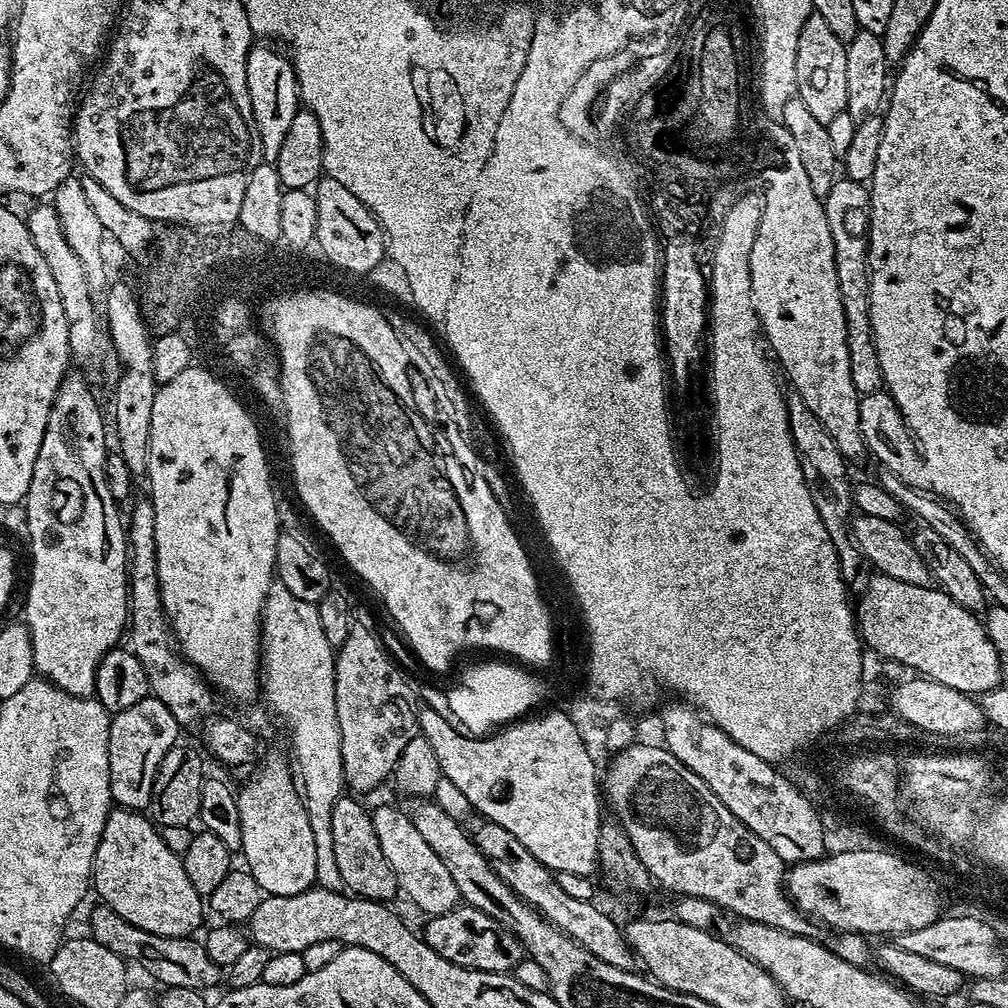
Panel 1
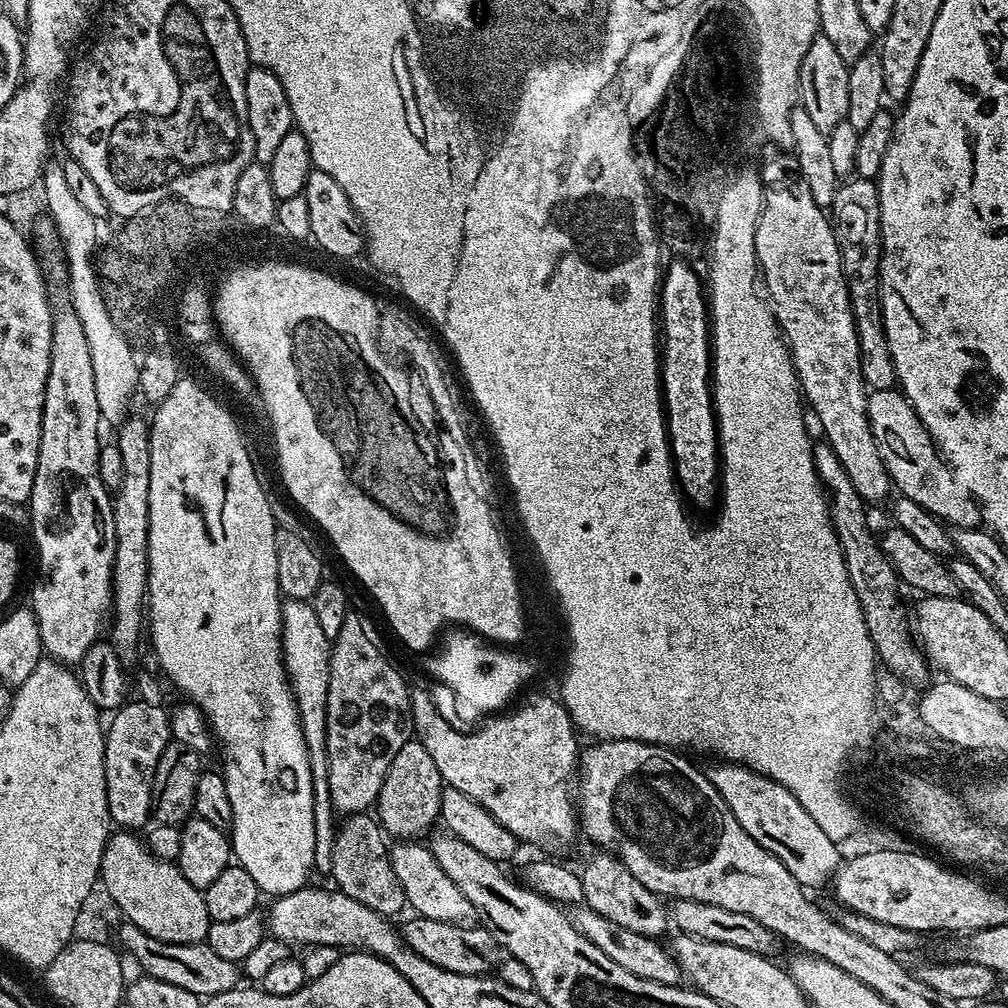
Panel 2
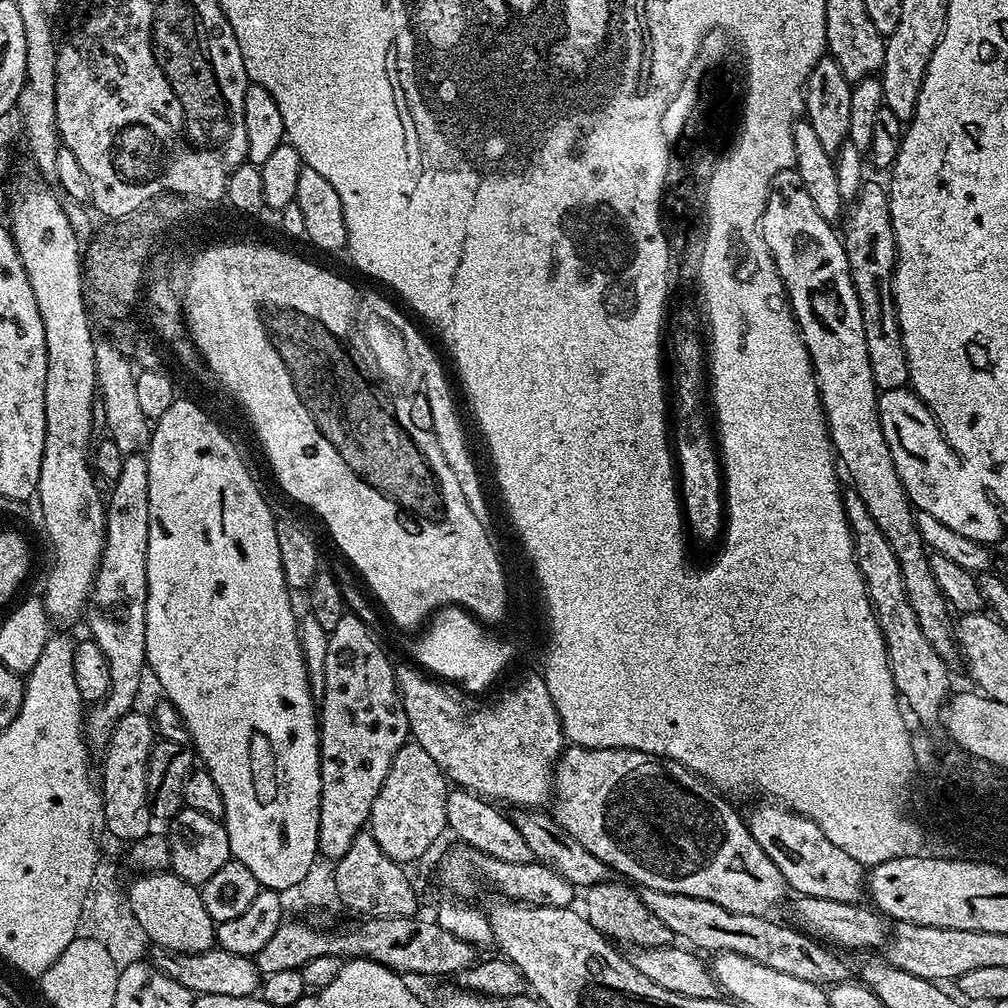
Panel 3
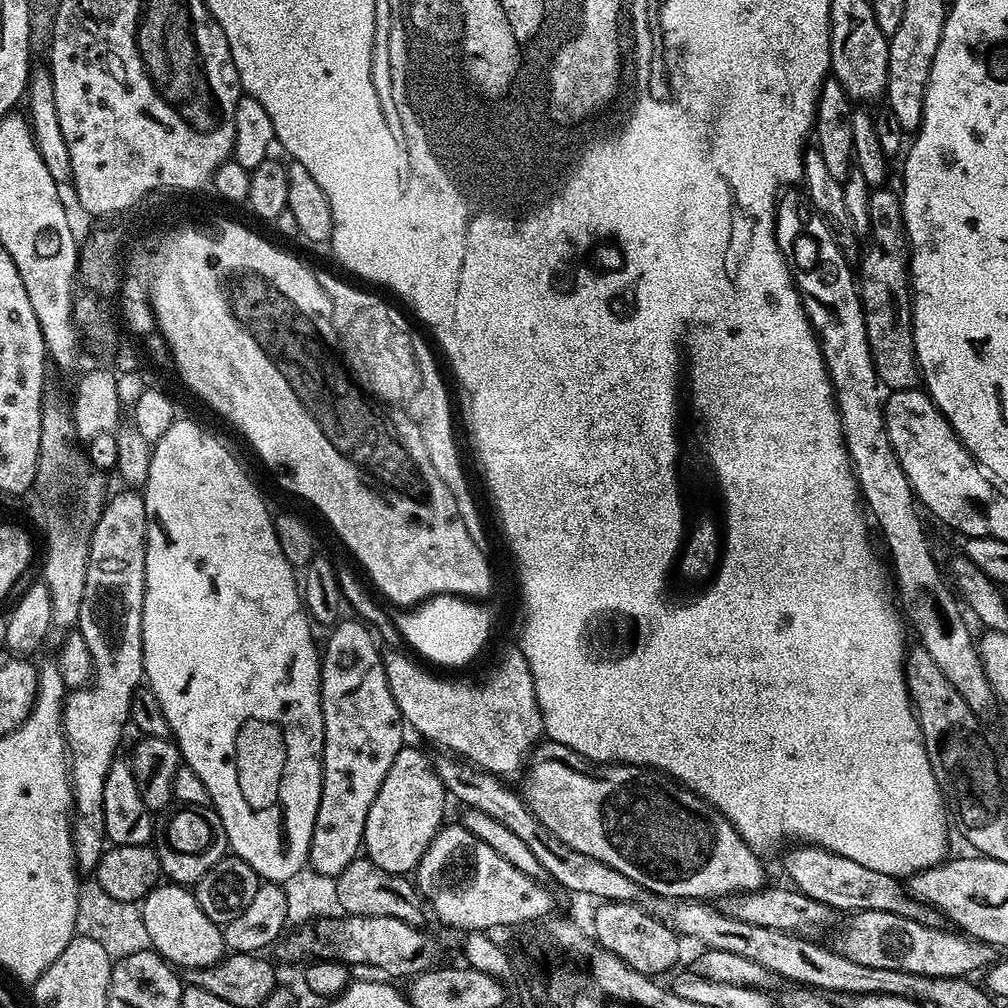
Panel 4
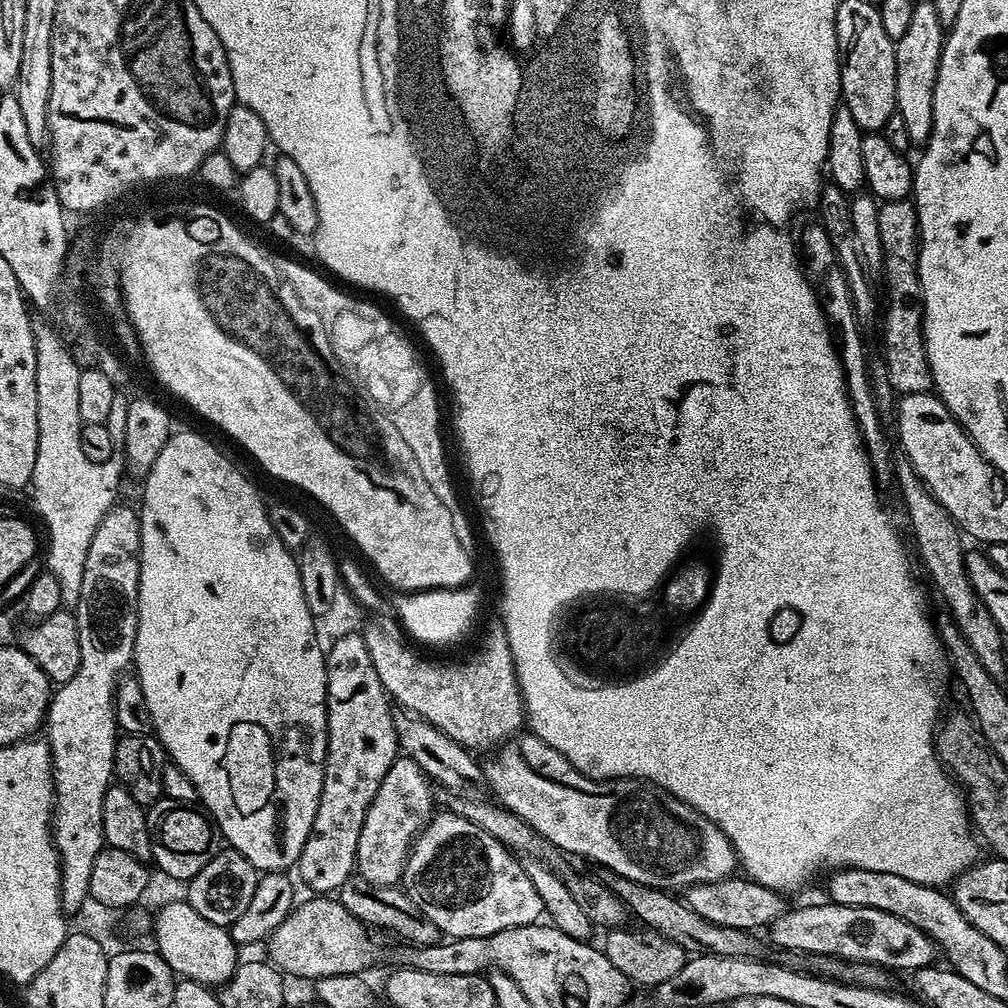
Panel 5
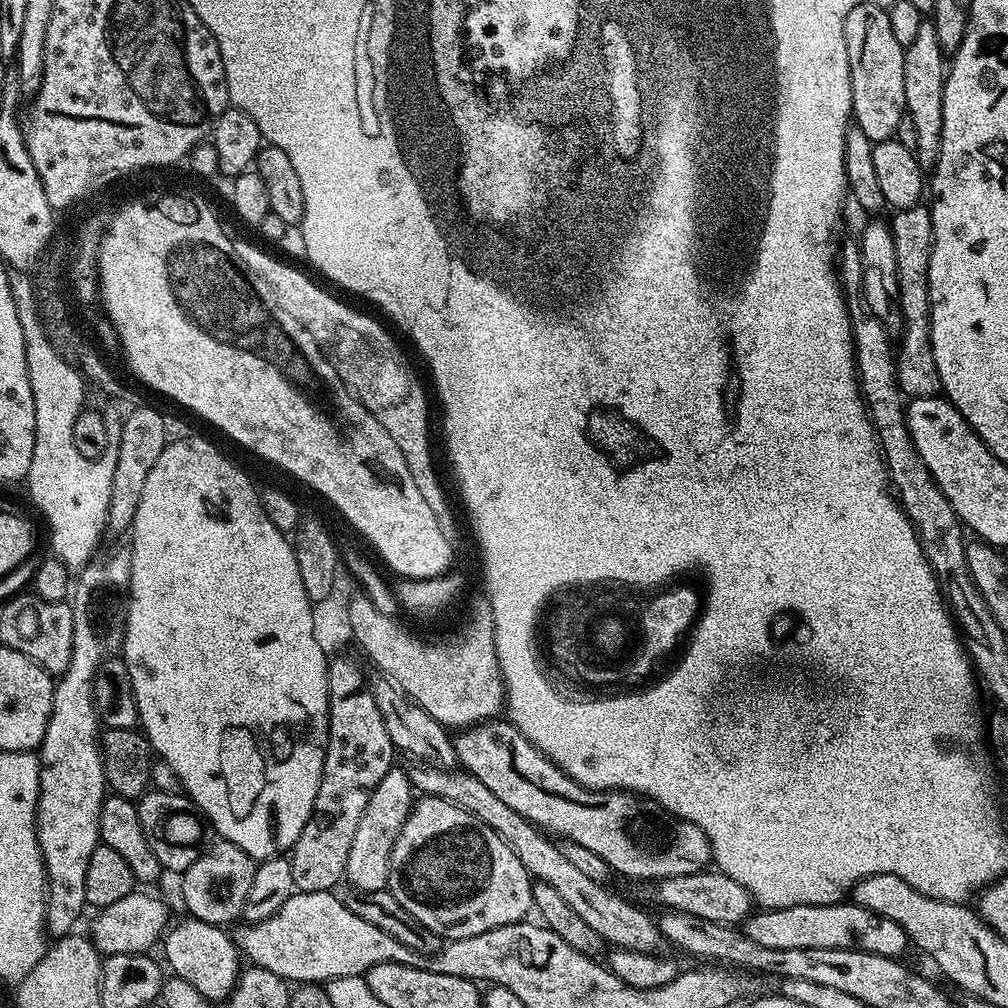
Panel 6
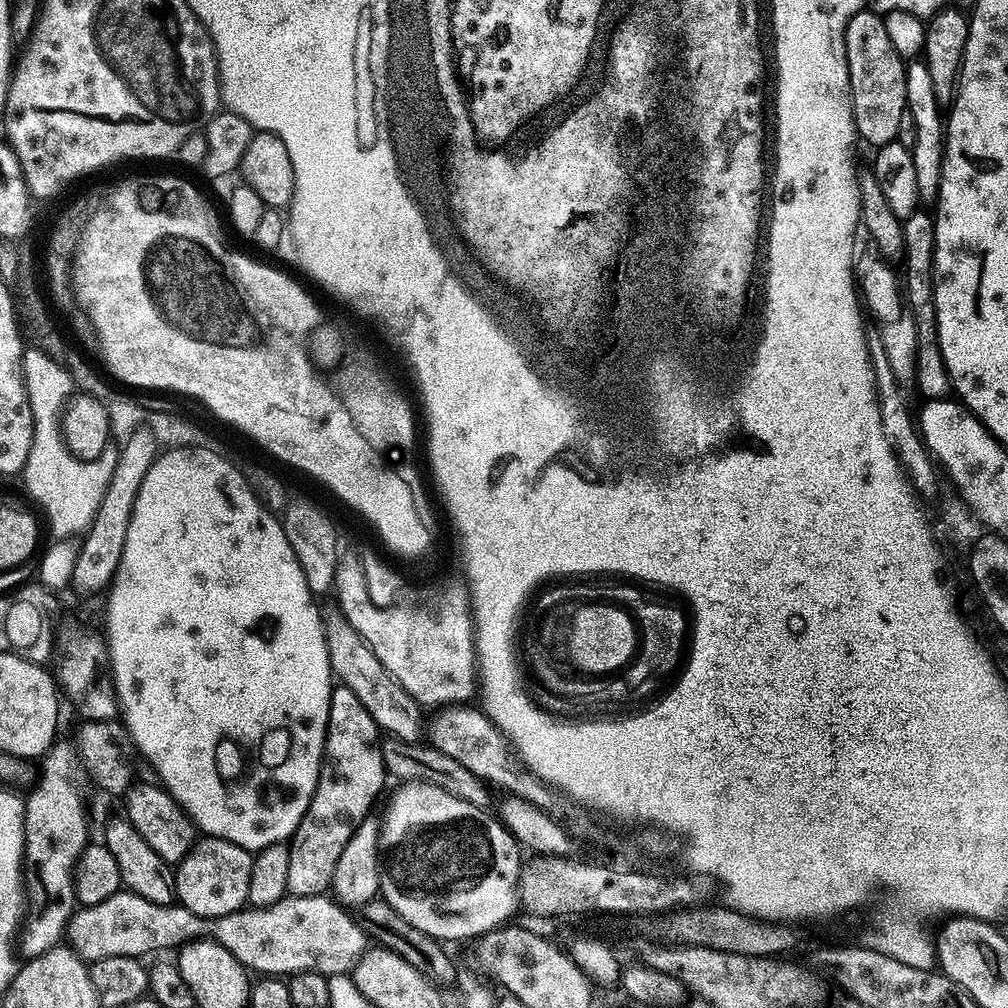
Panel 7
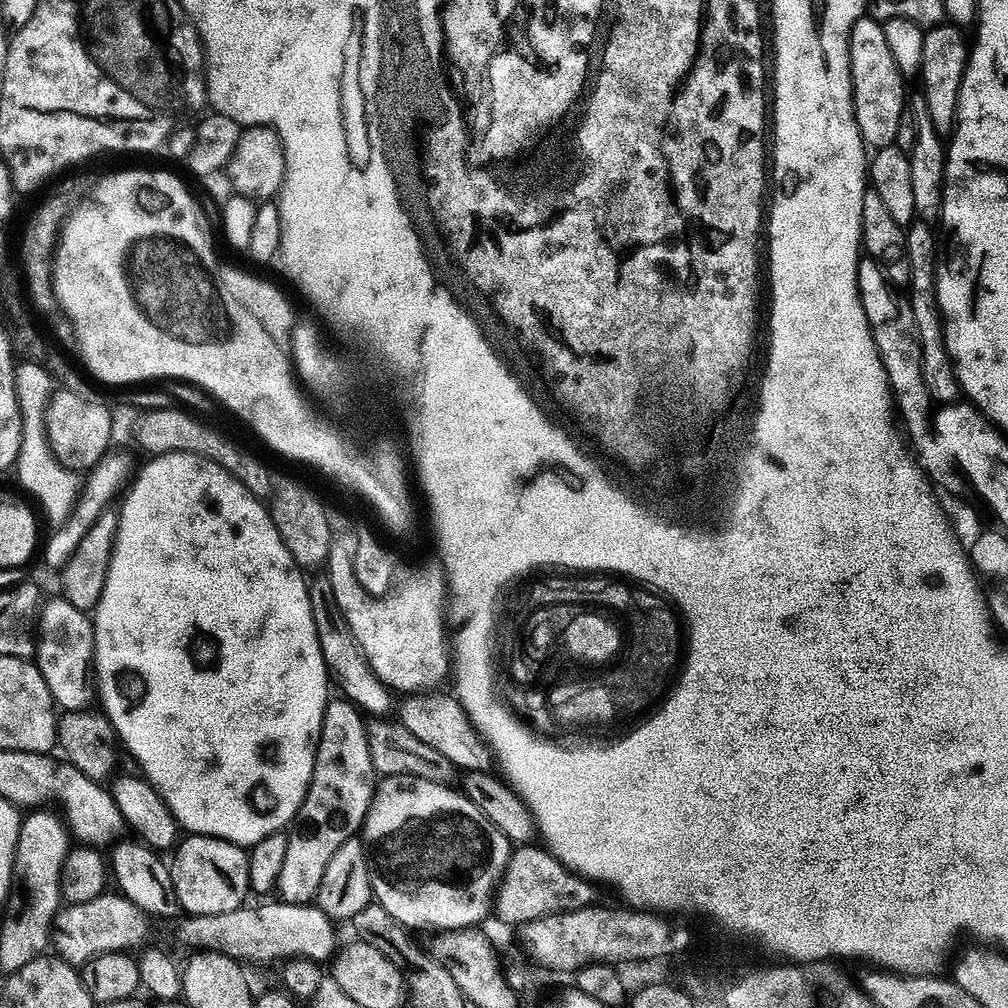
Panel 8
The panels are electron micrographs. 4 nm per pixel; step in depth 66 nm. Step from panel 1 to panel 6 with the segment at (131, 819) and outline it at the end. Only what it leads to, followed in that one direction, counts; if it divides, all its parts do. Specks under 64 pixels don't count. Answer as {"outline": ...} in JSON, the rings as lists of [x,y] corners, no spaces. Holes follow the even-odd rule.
{"outline":[[[187,918],[180,920],[167,929],[162,940],[164,956],[168,959],[167,967],[177,977],[190,982],[195,989],[204,994],[211,1002],[224,1002],[235,989],[236,981],[242,971],[242,953],[236,947],[235,939],[228,936],[223,927],[219,924],[211,924],[205,920]],[[176,924],[176,925],[175,925]]]}

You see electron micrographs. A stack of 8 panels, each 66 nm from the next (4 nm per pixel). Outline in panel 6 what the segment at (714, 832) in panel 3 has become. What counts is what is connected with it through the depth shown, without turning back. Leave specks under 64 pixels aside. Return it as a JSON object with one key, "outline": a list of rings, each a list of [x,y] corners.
{"outline":[[[497,718],[483,724],[457,731],[454,736],[456,759],[463,771],[478,778],[483,785],[500,798],[511,810],[518,810],[522,818],[560,840],[578,842],[598,854],[613,873],[633,876],[636,880],[651,882],[662,878],[685,876],[703,872],[713,863],[708,835],[697,824],[676,816],[649,796],[623,790],[597,790],[582,786],[570,778],[534,742],[530,742],[507,719]]]}

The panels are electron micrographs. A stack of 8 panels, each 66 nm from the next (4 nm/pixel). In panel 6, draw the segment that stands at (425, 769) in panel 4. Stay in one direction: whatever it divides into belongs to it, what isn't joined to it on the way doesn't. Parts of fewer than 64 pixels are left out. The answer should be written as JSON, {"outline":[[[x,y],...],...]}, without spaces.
{"outline":[[[394,766],[388,771],[385,778],[382,778],[378,786],[372,791],[371,798],[363,811],[362,819],[358,822],[354,841],[351,842],[350,853],[347,854],[345,877],[361,893],[387,889],[390,880],[390,854],[416,800],[416,792],[412,787],[407,771],[399,768]]]}

